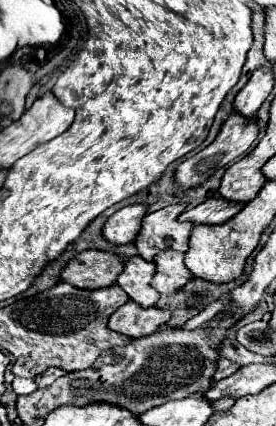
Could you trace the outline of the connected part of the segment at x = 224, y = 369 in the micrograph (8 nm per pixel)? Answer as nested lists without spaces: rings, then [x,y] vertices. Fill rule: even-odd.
[[[219,358],[219,360],[217,360],[217,370],[215,370],[215,374],[213,374],[211,384],[215,384],[215,380],[223,380],[225,376],[231,376],[237,368],[239,368],[239,364],[237,364],[237,362],[231,362],[231,360]]]

